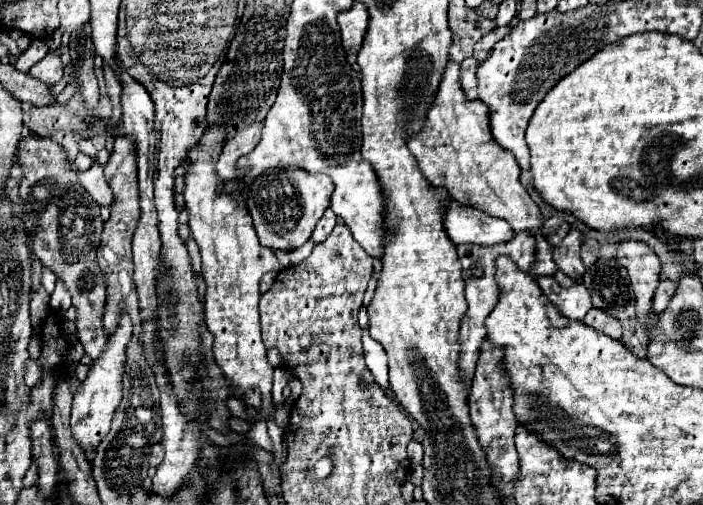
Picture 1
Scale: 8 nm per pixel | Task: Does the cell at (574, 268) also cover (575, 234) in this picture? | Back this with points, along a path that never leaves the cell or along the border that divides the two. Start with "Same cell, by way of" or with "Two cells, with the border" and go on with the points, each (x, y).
Same cell, by way of (573, 251)

